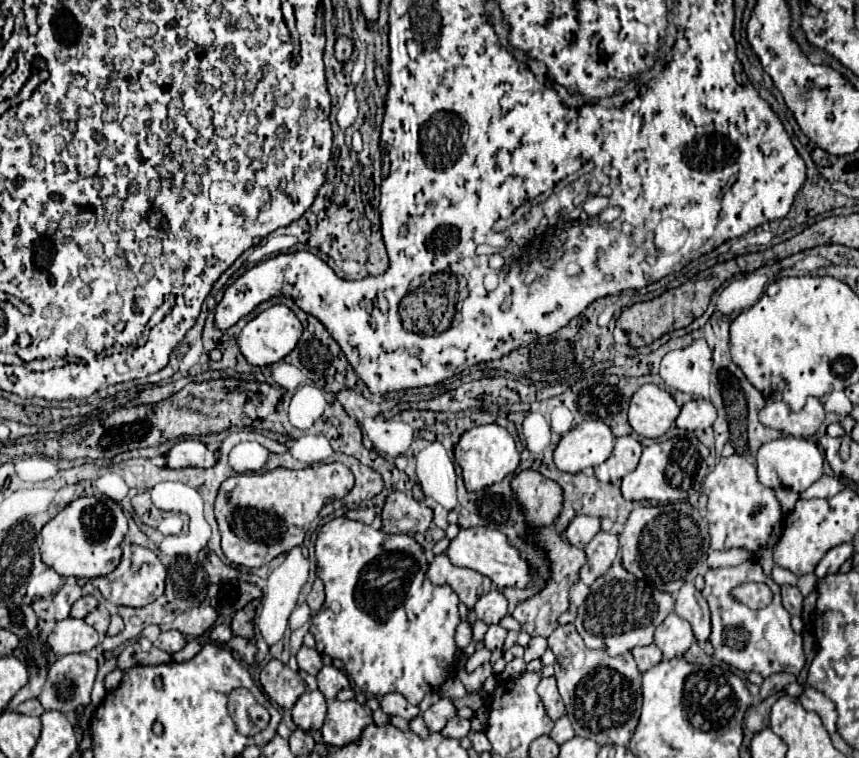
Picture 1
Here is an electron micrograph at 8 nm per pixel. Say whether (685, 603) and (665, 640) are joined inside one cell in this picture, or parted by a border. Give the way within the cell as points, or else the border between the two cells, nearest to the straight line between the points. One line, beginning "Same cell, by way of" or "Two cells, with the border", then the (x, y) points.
Two cells, with the border (673, 611), (678, 616), (680, 616), (680, 618), (687, 620), (691, 624), (695, 636), (695, 641)

